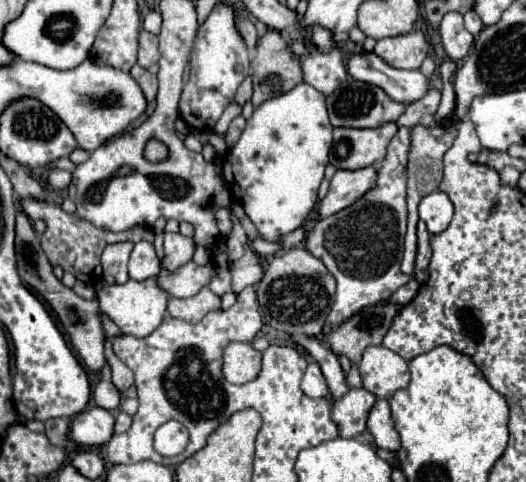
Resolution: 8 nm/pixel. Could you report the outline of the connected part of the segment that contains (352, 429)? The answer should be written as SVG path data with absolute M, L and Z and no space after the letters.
M350 388L346 396L334 402L332 420L342 438L358 438L366 432L366 418L374 402L376 396L364 388Z

